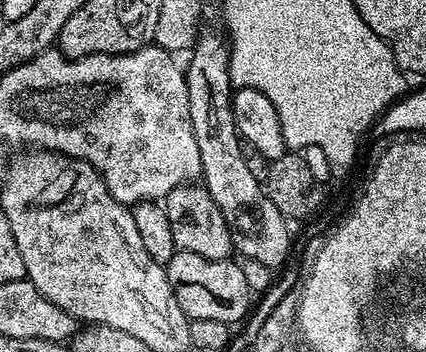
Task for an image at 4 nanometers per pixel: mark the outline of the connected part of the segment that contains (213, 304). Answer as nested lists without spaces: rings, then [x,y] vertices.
[[[176,251],[165,265],[168,283],[176,295],[176,303],[186,312],[190,321],[218,320],[233,326],[250,309],[252,294],[237,260],[213,261],[200,255]]]

